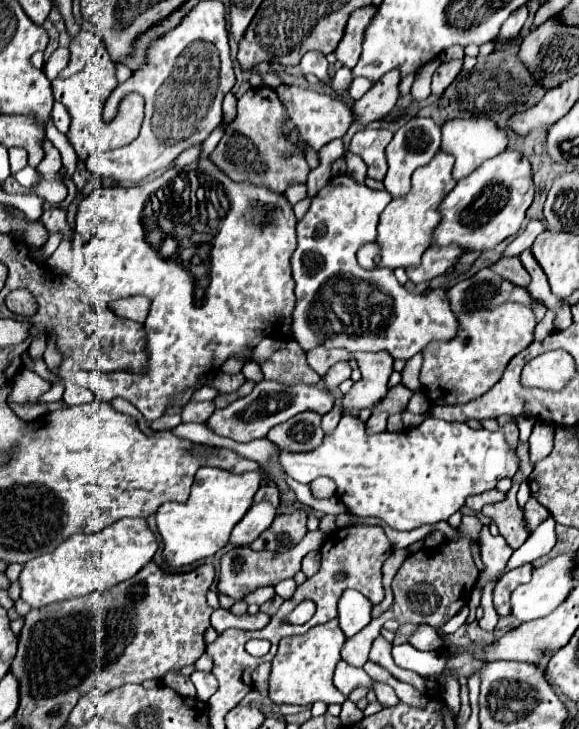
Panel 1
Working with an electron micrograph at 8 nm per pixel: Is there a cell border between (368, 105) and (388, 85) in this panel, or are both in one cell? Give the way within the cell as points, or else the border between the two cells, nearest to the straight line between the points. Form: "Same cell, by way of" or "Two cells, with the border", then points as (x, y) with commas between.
Same cell, by way of (383, 101)

